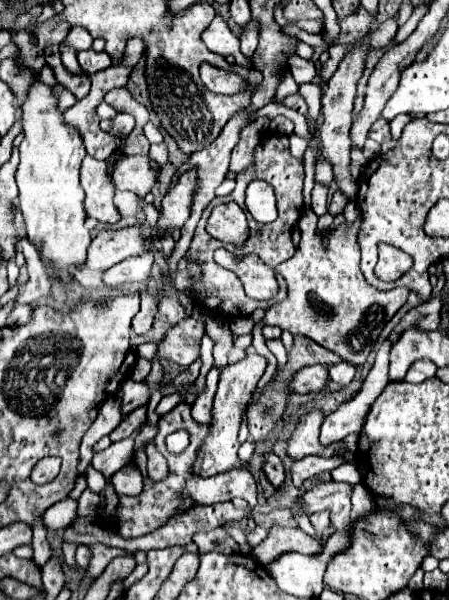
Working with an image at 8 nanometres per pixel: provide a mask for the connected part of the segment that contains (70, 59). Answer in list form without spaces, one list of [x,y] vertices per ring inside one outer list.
[[[64,47],[64,49],[62,49],[62,65],[64,65],[64,69],[70,71],[70,73],[78,73],[78,75],[86,75],[86,77],[88,77],[88,73],[78,65],[78,61],[76,61],[76,51],[74,51],[72,47]]]

